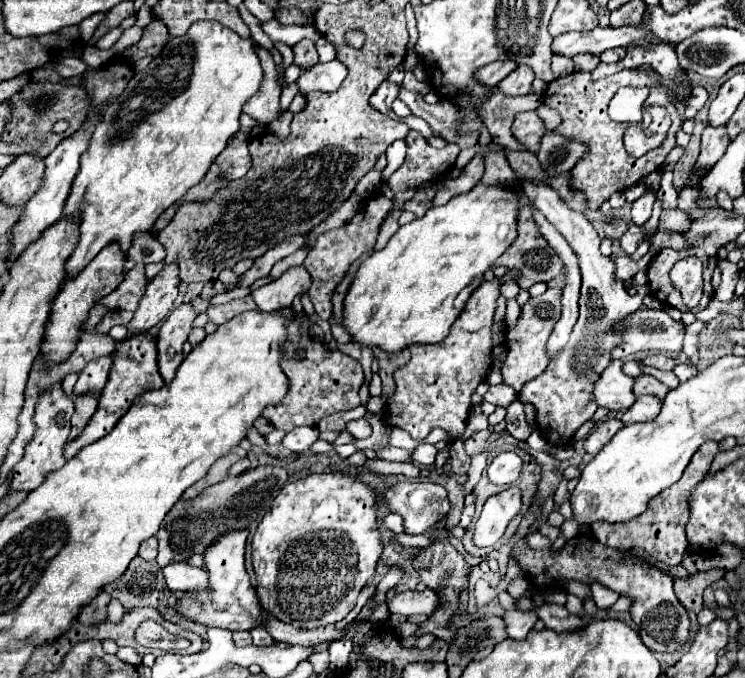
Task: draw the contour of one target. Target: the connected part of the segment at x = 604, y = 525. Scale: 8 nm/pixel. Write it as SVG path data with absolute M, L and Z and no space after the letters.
M708 442L702 444L696 450L696 456L692 456L688 468L684 470L684 476L668 490L660 492L658 496L654 496L648 502L646 512L642 512L640 516L626 520L626 522L616 522L616 524L608 524L608 522L594 522L590 528L596 536L596 540L604 546L622 550L622 552L630 552L630 550L642 550L646 552L650 558L664 562L668 566L678 566L682 562L682 556L688 548L688 540L686 540L686 522L690 518L690 504L688 498L694 492L696 484L700 484L700 480L704 480L714 456L718 452L718 444L716 442Z

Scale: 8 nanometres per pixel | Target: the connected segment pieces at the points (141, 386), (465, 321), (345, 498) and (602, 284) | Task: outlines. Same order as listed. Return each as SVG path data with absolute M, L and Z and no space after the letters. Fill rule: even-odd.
M138 332L128 336L126 340L116 342L116 348L112 352L112 370L108 376L108 382L104 386L104 392L98 400L98 410L92 416L92 420L88 422L88 428L84 428L84 432L66 446L64 456L72 458L80 448L100 440L102 436L106 436L116 422L128 412L128 408L132 406L132 402L136 400L136 396L148 392L148 390L158 390L164 384L160 372L158 372L158 348L156 348L156 336L152 336L150 332Z
M496 276L488 282L482 282L442 342L410 346L412 358L406 366L394 372L396 394L384 412L384 418L390 426L408 430L418 442L422 442L434 428L446 430L450 440L456 440L464 434L472 406L470 396L474 394L476 386L486 380L486 374L492 366L492 324L500 286L502 280Z
M340 472L308 474L306 478L288 482L274 498L272 508L264 514L252 538L256 592L262 608L296 628L320 628L342 620L354 608L362 586L374 574L382 552L374 498L374 492L366 484Z
M524 180L524 194L528 194L532 206L540 208L540 212L548 218L550 224L556 224L556 230L568 240L570 248L578 256L578 266L582 274L582 290L580 290L580 318L572 330L564 352L548 364L544 374L524 384L518 392L522 402L530 402L536 406L536 422L544 432L546 440L554 446L566 446L572 440L574 432L594 416L596 404L592 400L592 380L600 376L600 372L610 364L610 350L620 342L620 336L614 336L614 324L618 324L624 316L642 306L642 296L628 294L624 280L614 276L614 260L600 252L600 236L596 234L590 220L570 210L560 196L544 182Z

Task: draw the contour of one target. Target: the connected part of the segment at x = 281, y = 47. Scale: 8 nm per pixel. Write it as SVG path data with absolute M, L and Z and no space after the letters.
M274 42L274 46L282 55L283 62L280 68L281 68L281 73L284 76L285 69L291 64L293 64L294 54L292 49L283 42Z

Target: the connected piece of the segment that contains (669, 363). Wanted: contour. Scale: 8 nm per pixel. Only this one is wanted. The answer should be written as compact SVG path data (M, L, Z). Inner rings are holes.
M664 354L646 356L646 358L642 358L642 362L648 364L648 366L654 366L658 370L672 370L674 368L674 360L670 356L664 356Z

